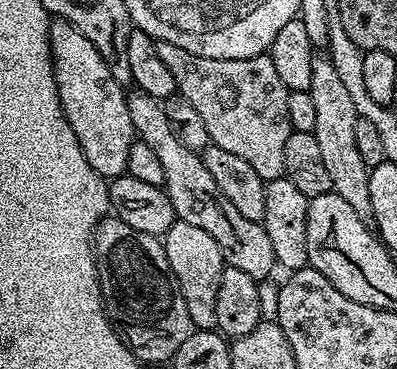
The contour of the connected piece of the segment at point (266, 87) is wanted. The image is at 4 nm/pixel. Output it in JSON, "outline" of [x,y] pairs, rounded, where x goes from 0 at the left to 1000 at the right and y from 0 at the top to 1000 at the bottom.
{"outline":[[[393,114],[398,152],[418,171],[418,184],[443,220],[446,247],[509,314],[509,336],[519,336],[531,393],[569,401],[569,412],[620,434],[650,477],[660,477],[668,496],[713,482],[718,431],[718,393],[723,374],[736,363],[730,314],[720,314],[720,271],[728,244],[700,206],[690,184],[690,163],[673,146],[652,146],[637,157],[582,157],[579,163],[539,163],[519,152],[489,152],[489,141],[469,141],[469,130],[448,130],[448,119],[426,114]]]}

